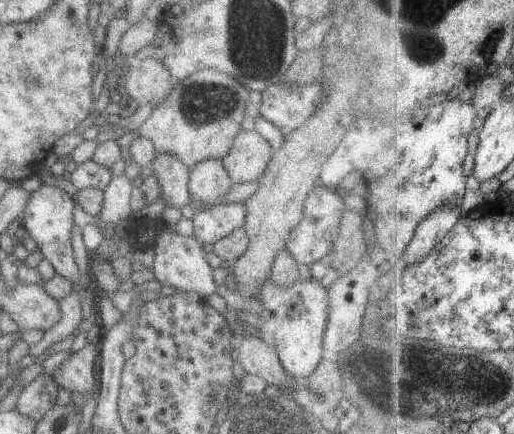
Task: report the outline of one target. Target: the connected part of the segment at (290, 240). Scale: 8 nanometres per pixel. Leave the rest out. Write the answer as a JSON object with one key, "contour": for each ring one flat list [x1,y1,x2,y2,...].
{"contour":[[323,185,315,187,307,194,302,206,302,217,297,225,289,231,284,249,293,257,297,264,310,267,313,263,322,260,330,253,333,241,337,239,340,219,345,210,342,202,344,195,335,190,327,189]]}

